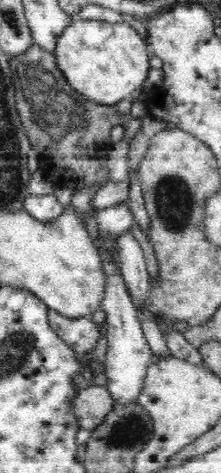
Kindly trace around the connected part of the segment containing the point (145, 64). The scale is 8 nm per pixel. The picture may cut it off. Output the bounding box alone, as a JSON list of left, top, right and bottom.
[54,20,151,106]

